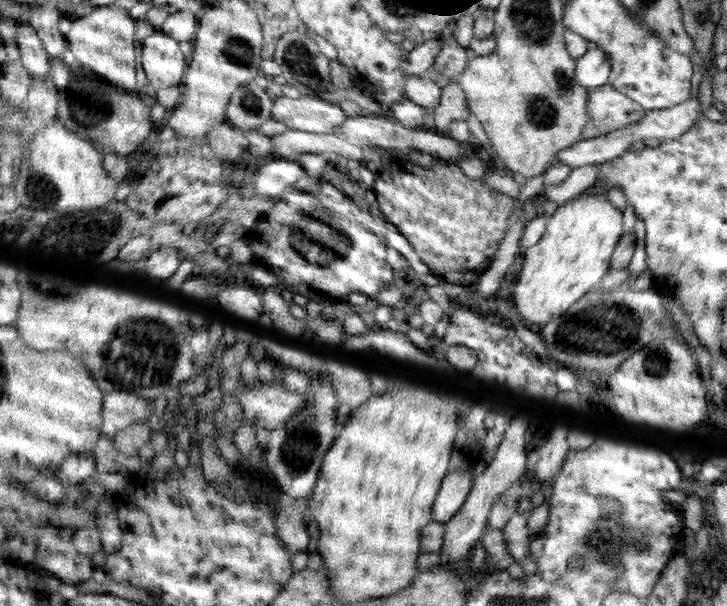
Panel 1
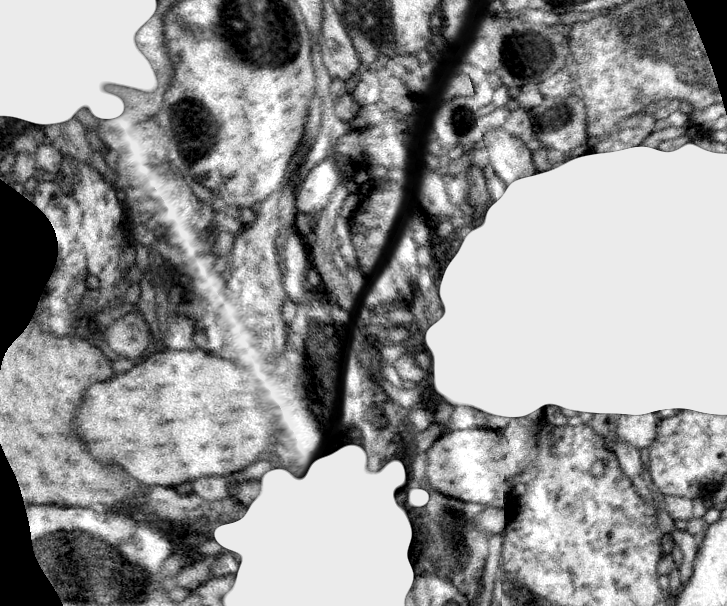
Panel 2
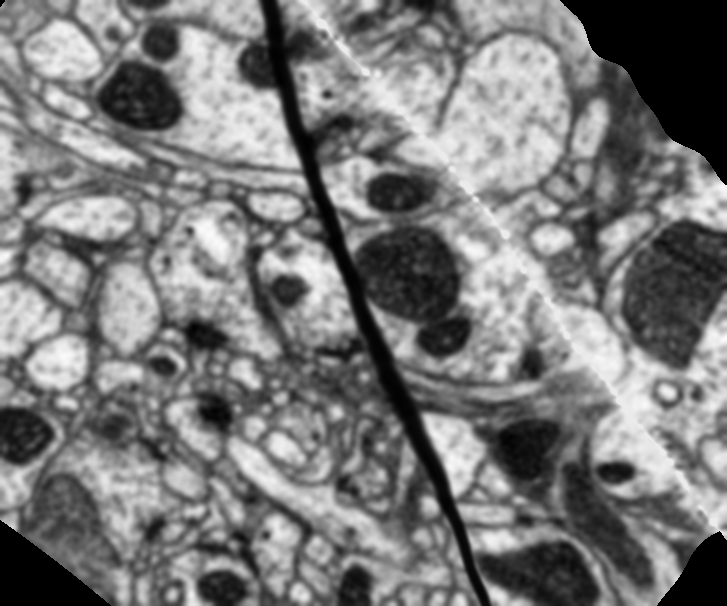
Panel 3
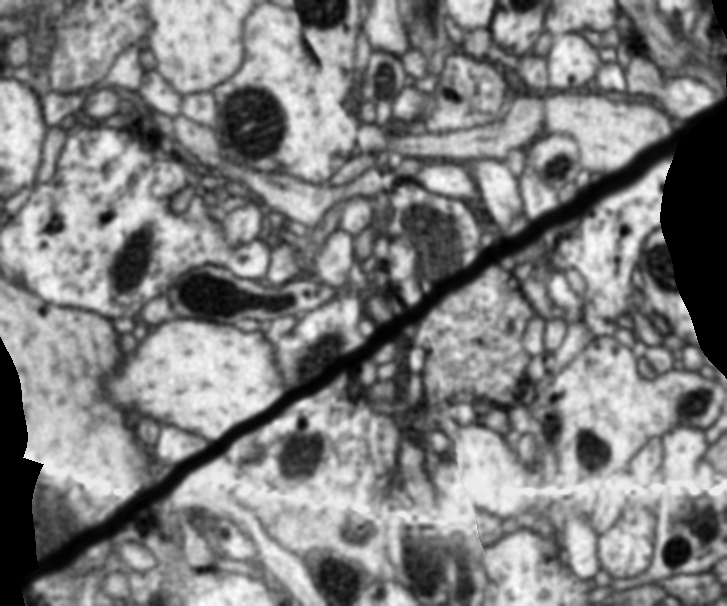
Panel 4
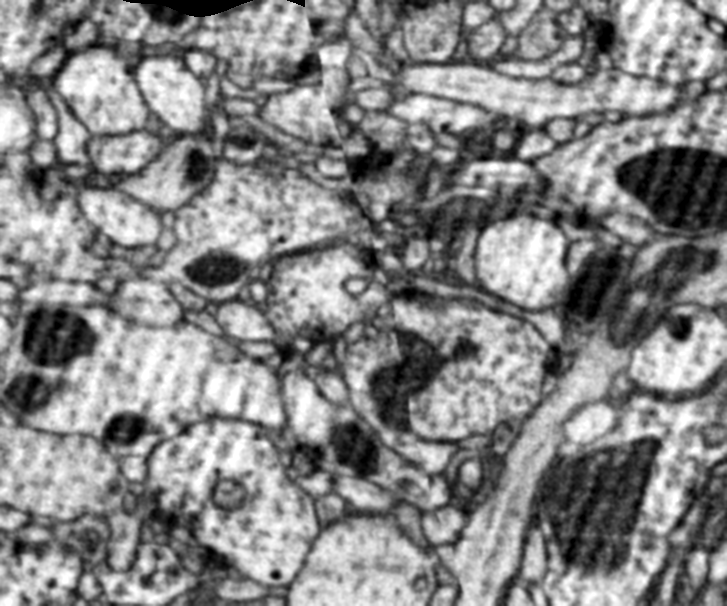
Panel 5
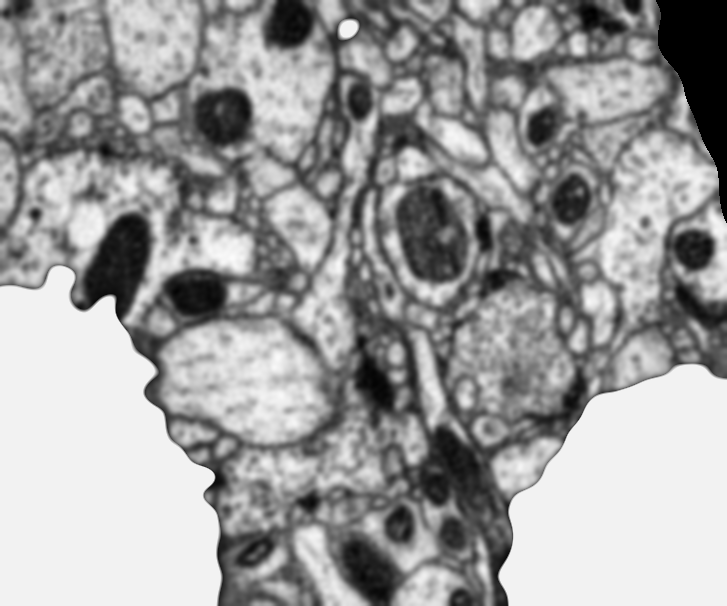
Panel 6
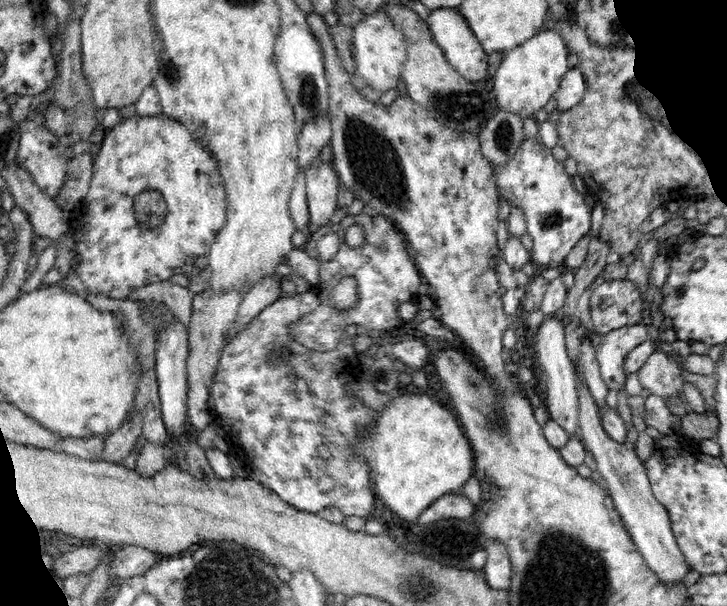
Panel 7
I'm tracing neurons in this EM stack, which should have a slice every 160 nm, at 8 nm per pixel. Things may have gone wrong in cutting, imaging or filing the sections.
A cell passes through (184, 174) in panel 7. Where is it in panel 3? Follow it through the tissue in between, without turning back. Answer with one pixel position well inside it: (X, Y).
(325, 93)

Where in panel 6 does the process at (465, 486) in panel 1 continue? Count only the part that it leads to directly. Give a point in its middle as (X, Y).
(182, 437)

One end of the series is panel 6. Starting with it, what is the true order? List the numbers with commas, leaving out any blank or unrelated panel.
6, 4, 1, 2, 3, 5, 7

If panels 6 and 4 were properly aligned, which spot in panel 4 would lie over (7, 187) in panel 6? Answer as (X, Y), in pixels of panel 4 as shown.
(36, 156)

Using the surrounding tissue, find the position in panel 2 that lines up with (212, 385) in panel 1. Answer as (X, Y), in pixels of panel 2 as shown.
(200, 208)

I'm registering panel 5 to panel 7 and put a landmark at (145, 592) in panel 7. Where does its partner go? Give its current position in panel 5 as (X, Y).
(566, 584)

